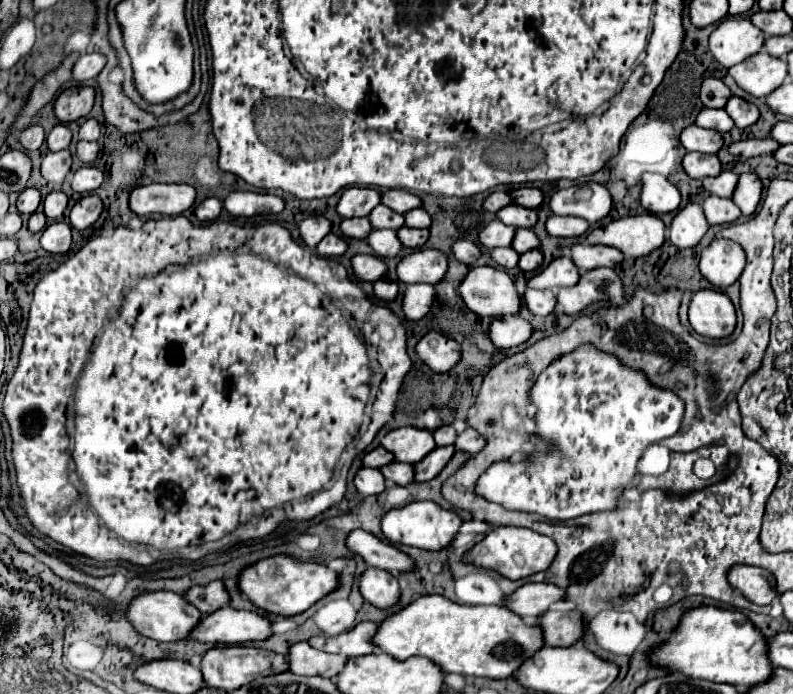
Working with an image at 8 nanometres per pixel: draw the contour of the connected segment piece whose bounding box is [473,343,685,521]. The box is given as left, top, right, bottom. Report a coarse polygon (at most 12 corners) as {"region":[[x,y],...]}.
{"region":[[591,343],[529,389],[535,451],[475,495],[617,511],[685,401]]}

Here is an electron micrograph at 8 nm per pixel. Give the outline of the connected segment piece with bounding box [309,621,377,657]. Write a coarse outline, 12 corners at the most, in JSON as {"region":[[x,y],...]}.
{"region":[[363,621],[335,637],[311,637],[325,653],[357,657],[373,653],[377,625]]}

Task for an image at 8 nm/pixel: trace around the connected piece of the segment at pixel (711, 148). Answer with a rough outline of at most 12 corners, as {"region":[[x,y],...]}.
{"region":[[697,125],[681,131],[681,145],[687,151],[717,153],[723,135]]}

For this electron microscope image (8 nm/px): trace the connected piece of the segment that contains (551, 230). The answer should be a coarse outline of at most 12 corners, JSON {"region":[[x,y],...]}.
{"region":[[549,215],[545,229],[555,237],[579,237],[589,223],[579,217]]}

